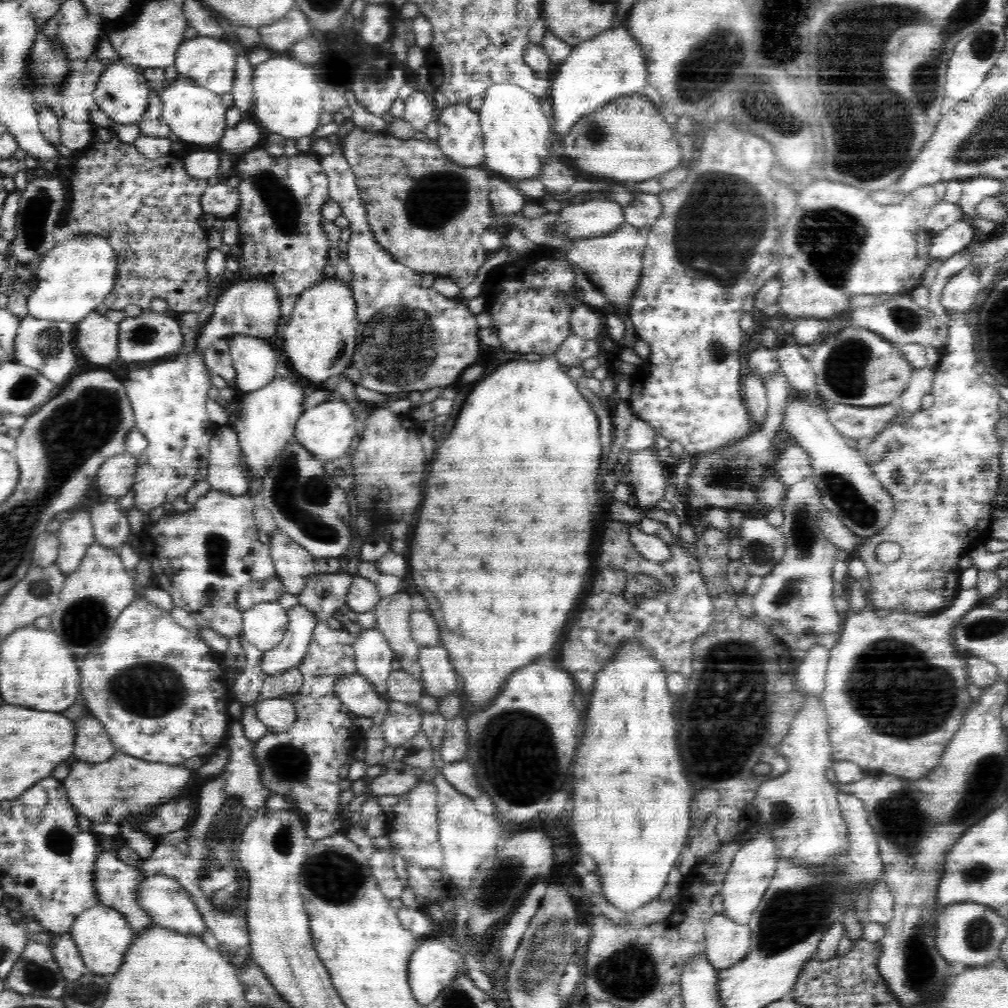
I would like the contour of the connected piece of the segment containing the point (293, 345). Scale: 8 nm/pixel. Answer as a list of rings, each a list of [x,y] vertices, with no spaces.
[[[324,278],[307,288],[298,297],[290,320],[281,326],[279,336],[284,341],[284,354],[294,374],[306,376],[312,382],[324,382],[331,376],[342,375],[351,366],[357,347],[356,301],[351,287],[340,279]]]

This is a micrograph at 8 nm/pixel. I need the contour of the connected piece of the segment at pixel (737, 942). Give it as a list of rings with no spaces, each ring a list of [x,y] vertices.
[[[715,912],[705,924],[705,941],[708,961],[716,970],[722,970],[747,955],[751,928]]]

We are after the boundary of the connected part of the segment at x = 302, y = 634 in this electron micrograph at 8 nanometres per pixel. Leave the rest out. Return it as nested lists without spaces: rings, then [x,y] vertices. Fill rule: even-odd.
[[[298,603],[288,612],[289,623],[280,645],[264,652],[261,666],[267,675],[297,667],[306,657],[318,617]]]

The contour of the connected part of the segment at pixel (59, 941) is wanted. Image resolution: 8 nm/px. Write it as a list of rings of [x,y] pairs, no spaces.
[[[68,933],[52,934],[51,953],[67,982],[83,981],[90,975],[80,951]]]

